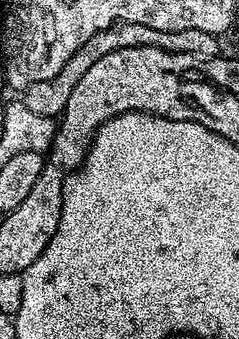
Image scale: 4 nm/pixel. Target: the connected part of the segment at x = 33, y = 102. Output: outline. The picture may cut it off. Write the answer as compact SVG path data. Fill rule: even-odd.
M114 23L112 27L95 33L95 37L91 37L91 41L83 44L75 53L75 57L71 57L71 61L67 61L67 65L63 65L63 69L59 69L59 73L55 73L55 77L51 77L47 81L39 81L35 85L25 88L23 102L31 113L39 113L43 117L53 119L60 116L61 110L67 105L67 97L71 97L71 89L75 89L75 85L79 85L83 73L87 73L87 69L91 69L91 65L95 65L95 61L99 61L99 57L107 57L107 53L115 53L115 49L154 47L171 53L191 53L198 55L201 59L215 59L219 55L217 43L219 43L218 36L203 33L203 29L160 31L151 29L151 25Z

